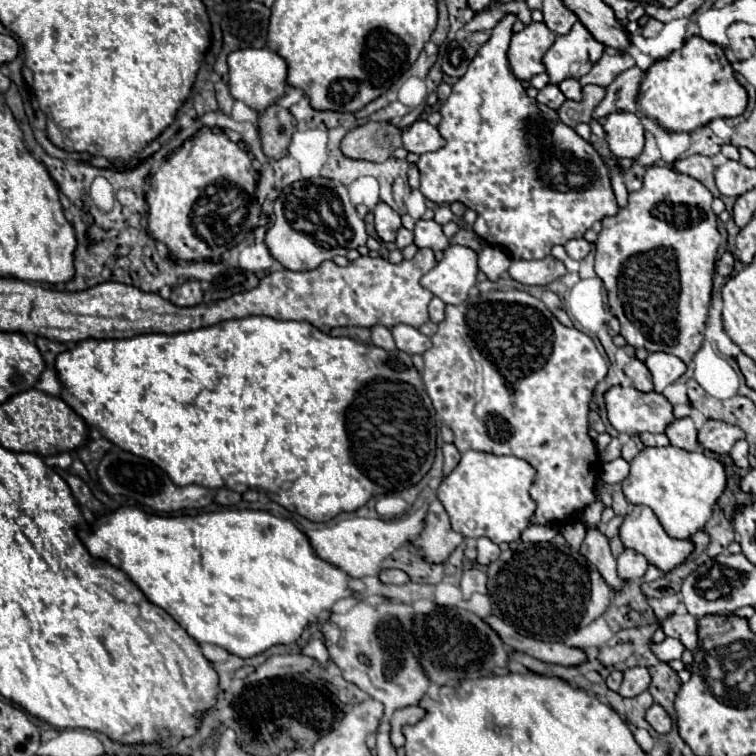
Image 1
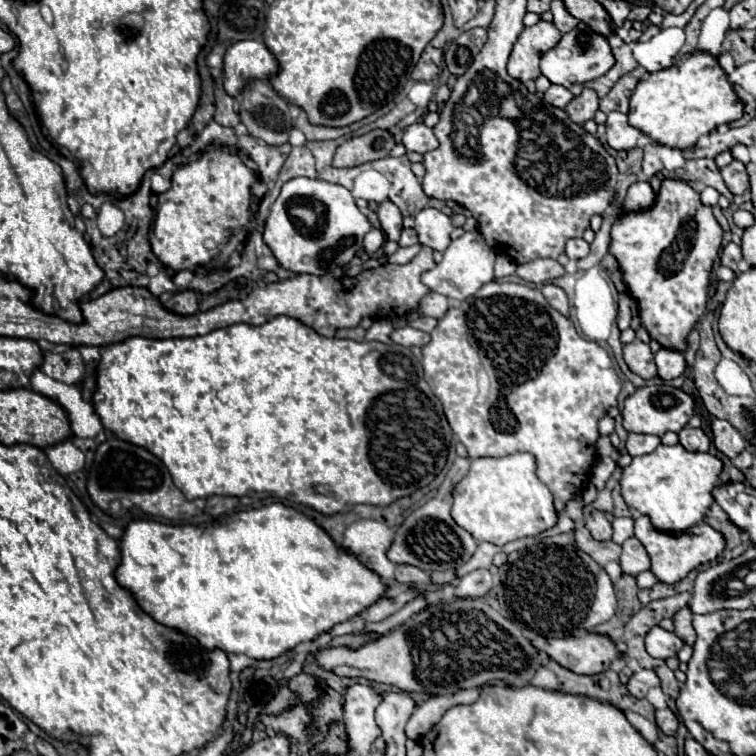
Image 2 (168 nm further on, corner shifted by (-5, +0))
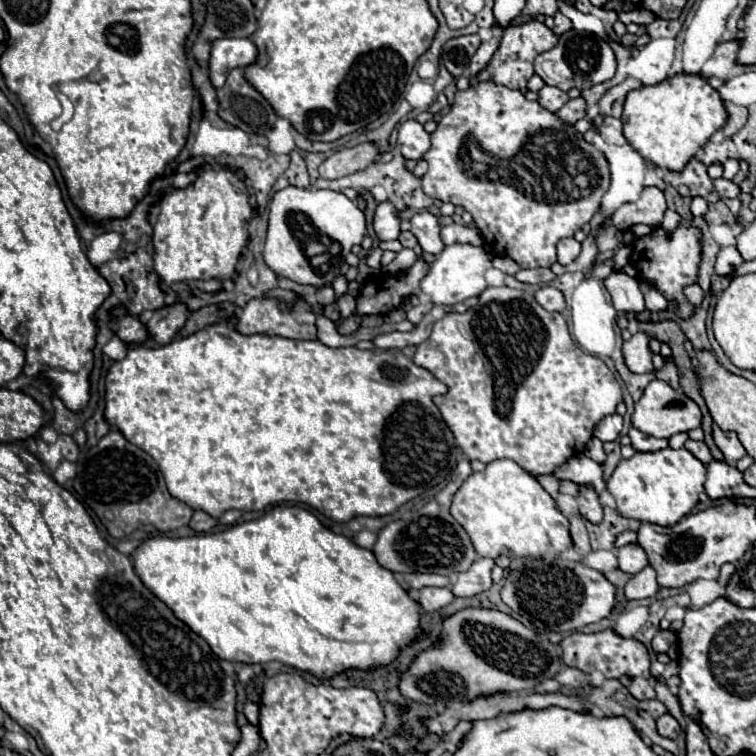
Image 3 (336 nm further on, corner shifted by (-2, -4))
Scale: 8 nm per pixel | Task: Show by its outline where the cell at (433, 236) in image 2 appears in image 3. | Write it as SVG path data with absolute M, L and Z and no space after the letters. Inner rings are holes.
M419 212L411 218L411 232L419 240L419 246L423 248L423 252L439 254L439 250L445 248L445 244L439 238L439 232L441 232L439 218L429 212Z

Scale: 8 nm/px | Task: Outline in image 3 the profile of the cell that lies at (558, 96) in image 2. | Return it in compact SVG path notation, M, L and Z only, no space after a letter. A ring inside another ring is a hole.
M543 86L539 90L539 104L549 112L557 112L567 100L569 100L567 92L563 92L563 90L555 88L555 86Z

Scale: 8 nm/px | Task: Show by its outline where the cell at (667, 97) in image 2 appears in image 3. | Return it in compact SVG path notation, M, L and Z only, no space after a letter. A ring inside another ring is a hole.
M677 74L655 86L641 86L631 90L623 108L623 134L627 142L647 162L681 172L695 152L705 146L711 134L727 122L727 110L717 90L707 84L703 76Z

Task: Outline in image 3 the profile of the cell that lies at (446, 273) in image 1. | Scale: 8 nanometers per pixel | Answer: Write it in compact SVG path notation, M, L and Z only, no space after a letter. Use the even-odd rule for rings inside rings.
M453 244L445 246L441 254L435 256L435 262L429 266L429 272L421 280L421 292L429 296L433 304L453 306L471 296L479 296L485 288L485 272L491 268L491 260L483 248L471 244Z

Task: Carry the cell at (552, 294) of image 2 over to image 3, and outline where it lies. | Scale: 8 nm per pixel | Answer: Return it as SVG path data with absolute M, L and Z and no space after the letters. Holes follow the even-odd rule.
M543 286L535 292L535 300L545 308L545 310L555 310L555 312L563 312L565 310L565 298L557 288L551 286Z

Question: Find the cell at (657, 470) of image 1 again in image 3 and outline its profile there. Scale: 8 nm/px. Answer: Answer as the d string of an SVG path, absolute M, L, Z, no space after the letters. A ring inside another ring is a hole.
M665 448L659 452L635 452L633 458L621 460L607 480L607 492L617 502L617 512L625 518L673 526L687 516L699 502L707 468L689 450Z

